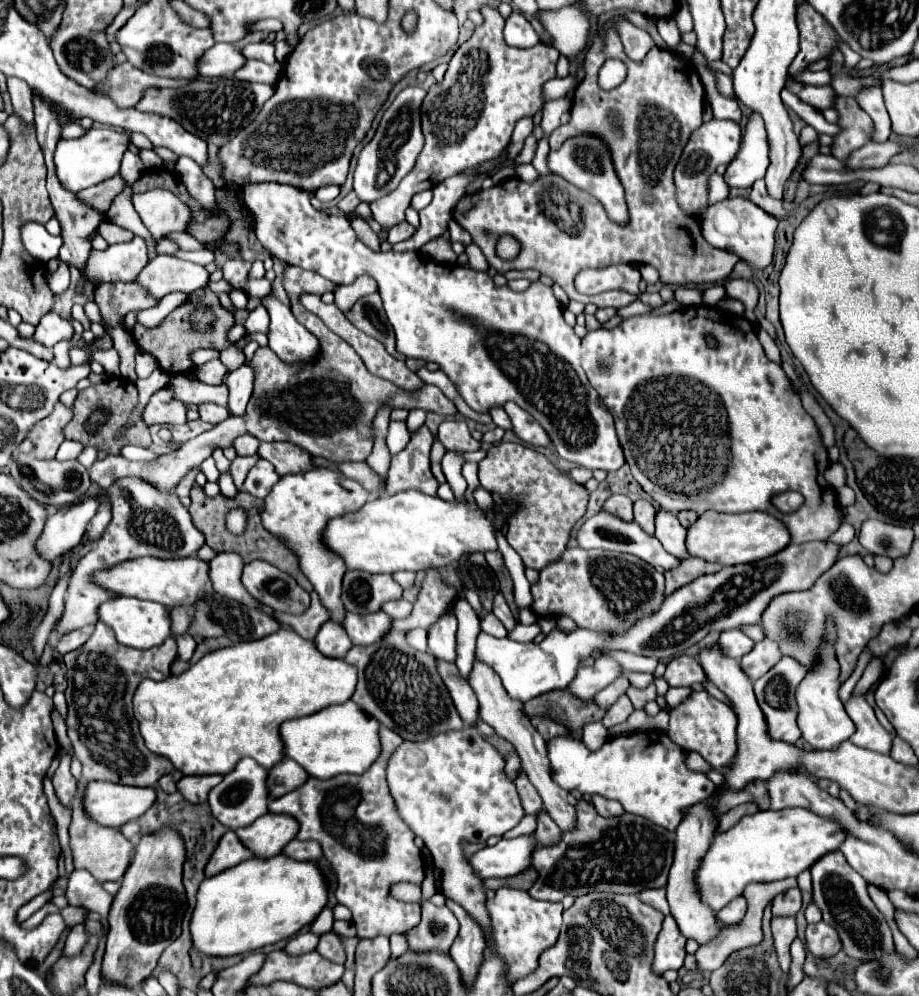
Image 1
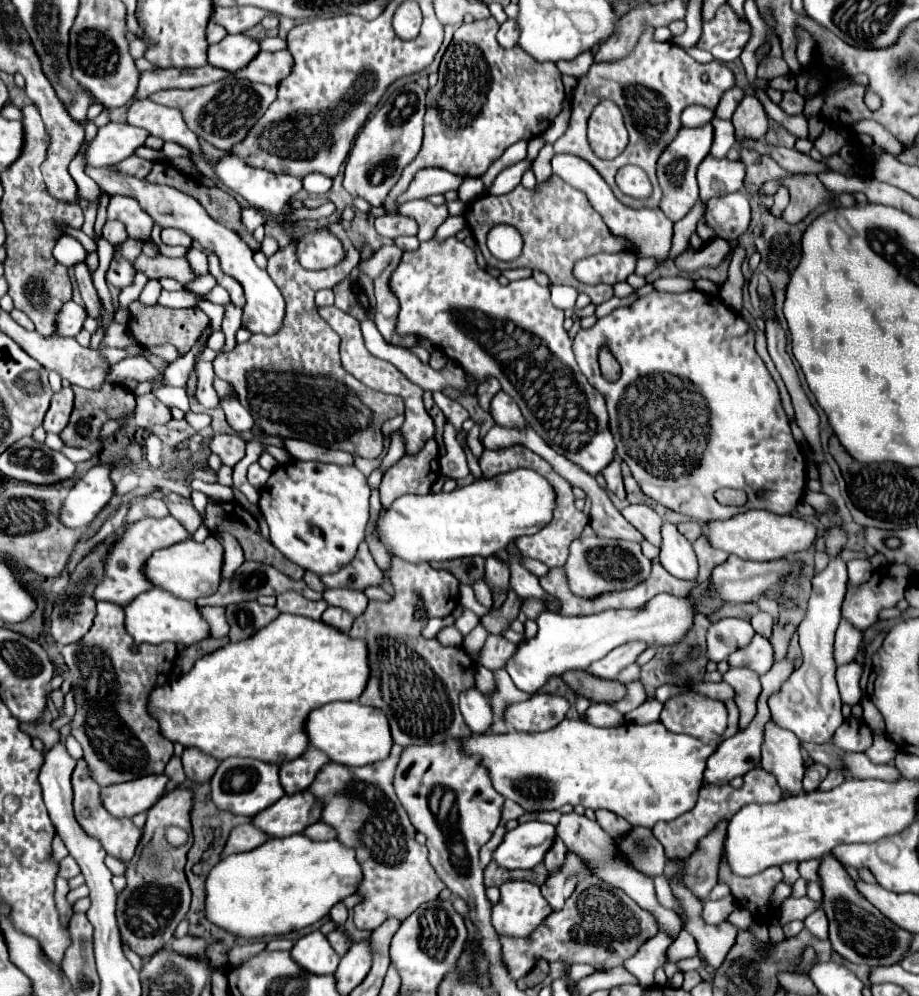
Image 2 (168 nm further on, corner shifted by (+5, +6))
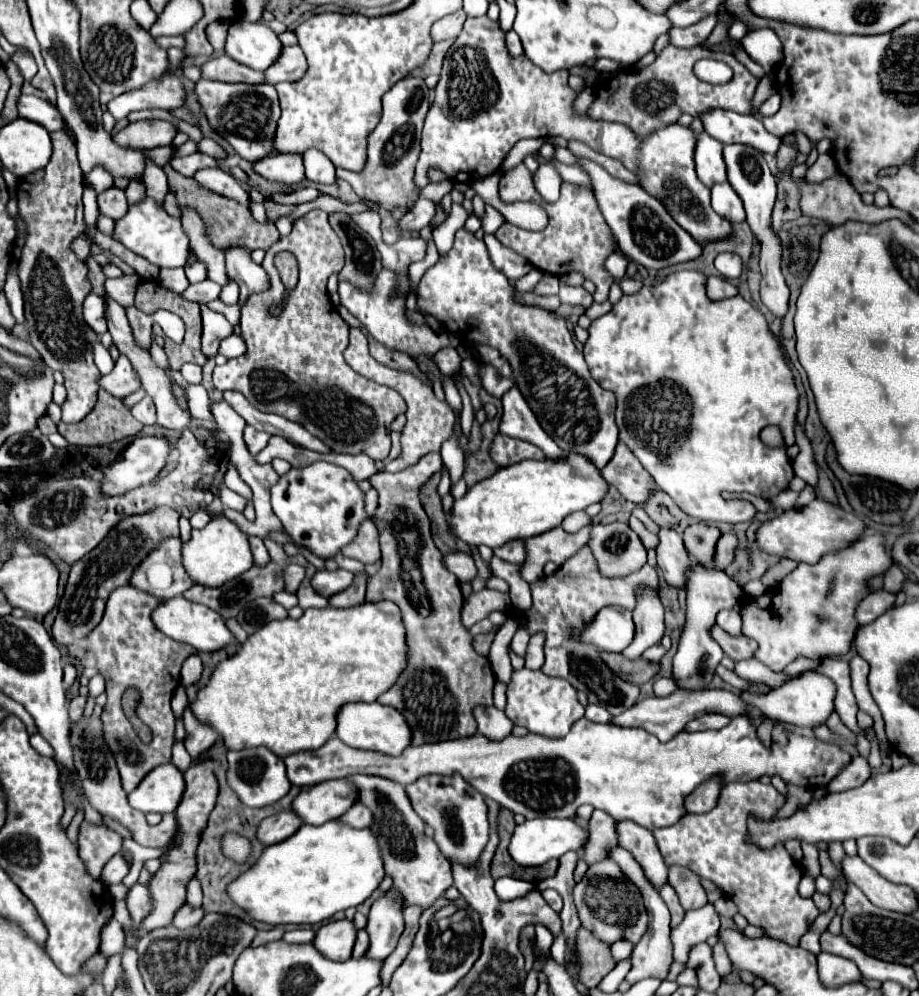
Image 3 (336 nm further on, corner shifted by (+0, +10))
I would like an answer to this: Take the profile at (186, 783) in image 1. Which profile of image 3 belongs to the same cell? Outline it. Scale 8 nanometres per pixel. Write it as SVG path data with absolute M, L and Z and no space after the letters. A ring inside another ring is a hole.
M185 710L185 714L183 714L183 724L185 724L185 732L187 732L187 736L183 740L185 748L191 754L191 758L197 760L217 742L219 736L215 736L213 730L207 730L207 726L199 726L199 722L195 722L195 716L189 710Z

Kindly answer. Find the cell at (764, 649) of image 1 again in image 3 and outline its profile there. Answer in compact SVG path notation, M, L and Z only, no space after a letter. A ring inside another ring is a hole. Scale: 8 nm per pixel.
M713 626L713 638L719 642L719 646L723 648L725 656L729 656L731 660L749 660L755 658L757 652L757 642L753 638L747 636L739 636L739 638L731 638L725 630L721 630L719 626Z

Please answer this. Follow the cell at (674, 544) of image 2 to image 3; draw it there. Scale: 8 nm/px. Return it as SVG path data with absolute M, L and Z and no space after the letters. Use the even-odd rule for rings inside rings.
M691 560L691 568L685 580L685 594L687 594L687 618L685 618L685 630L681 634L677 654L673 658L673 678L679 682L679 688L701 690L709 686L709 682L713 680L715 668L723 658L721 646L711 636L711 628L715 626L715 616L721 610L733 608L737 602L741 602L743 590L725 572L707 568Z

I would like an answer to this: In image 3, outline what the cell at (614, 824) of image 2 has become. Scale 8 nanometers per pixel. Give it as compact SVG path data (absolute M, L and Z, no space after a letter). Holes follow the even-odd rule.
M621 820L617 822L617 840L619 846L627 848L635 856L635 860L639 860L653 886L659 888L663 882L667 882L667 864L659 854L651 830L635 824L633 820Z

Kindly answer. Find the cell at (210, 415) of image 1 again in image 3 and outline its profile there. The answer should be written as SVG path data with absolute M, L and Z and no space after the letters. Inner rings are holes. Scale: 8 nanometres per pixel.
M205 304L201 306L201 314L203 314L201 350L207 358L213 358L219 350L219 342L233 334L233 326L227 322L227 318L223 314L209 310Z

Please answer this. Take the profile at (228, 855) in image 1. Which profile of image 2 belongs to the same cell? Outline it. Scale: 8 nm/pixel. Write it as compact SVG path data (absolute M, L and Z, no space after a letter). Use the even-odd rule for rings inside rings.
M252 824L238 826L232 830L222 856L230 856L234 852L250 852L250 850L258 848L260 844L264 844L268 838L270 836L264 830L260 830L258 826L252 826Z

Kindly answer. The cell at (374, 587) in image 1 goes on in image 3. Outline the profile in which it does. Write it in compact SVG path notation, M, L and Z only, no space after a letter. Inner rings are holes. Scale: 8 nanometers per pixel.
M373 520L363 522L363 526L359 528L359 534L355 538L355 542L351 542L351 546L345 546L341 550L347 558L355 558L363 564L375 564L377 560L381 560L381 550L379 550L379 532L373 524Z

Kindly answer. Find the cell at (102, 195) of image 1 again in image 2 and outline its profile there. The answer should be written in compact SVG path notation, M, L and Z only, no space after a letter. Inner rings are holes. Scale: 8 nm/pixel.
M130 156L130 158L122 160L116 168L122 170L124 174L130 174L136 178L146 178L146 174L150 174L150 166L152 166L150 160L144 160L140 156Z

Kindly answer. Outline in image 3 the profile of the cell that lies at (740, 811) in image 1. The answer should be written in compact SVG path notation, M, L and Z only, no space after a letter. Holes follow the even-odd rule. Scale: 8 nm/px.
M669 866L669 884L675 888L685 910L701 908L707 904L705 890L701 886L701 878L687 868Z

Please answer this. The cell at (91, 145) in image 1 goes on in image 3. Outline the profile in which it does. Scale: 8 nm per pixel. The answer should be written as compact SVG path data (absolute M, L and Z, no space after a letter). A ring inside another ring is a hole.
M139 120L129 122L125 128L121 128L113 136L113 142L123 148L149 150L157 146L169 146L175 132L175 126L165 120Z

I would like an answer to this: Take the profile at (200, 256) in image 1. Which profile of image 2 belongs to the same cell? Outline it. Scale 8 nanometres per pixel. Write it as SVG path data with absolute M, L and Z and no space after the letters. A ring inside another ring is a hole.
M112 196L108 204L108 218L124 222L128 236L146 242L152 230L152 218L142 210L142 206L130 196Z

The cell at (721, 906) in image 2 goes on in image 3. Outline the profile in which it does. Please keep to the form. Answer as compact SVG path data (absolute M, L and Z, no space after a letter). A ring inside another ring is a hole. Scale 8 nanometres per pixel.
M705 904L703 908L689 910L685 920L671 930L673 940L673 958L681 964L687 964L687 952L691 946L705 942L709 936L719 930L719 912L713 904Z

